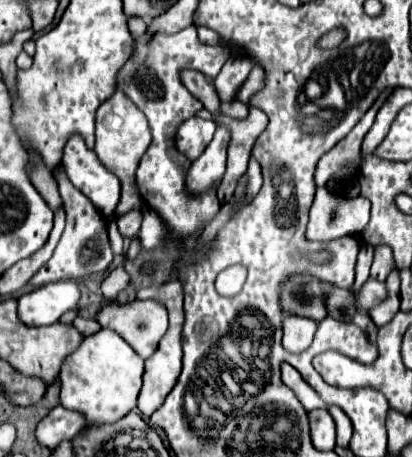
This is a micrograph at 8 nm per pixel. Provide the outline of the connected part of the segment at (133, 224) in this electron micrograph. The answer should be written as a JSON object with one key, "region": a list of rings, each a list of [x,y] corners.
{"region":[[[137,210],[119,216],[119,218],[117,218],[117,226],[119,226],[121,236],[127,236],[127,238],[137,236],[137,232],[139,232],[139,228],[141,228],[141,220],[143,220],[143,216],[141,216],[141,212],[137,212]]]}

